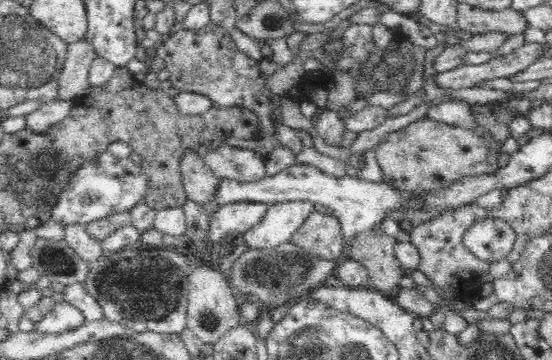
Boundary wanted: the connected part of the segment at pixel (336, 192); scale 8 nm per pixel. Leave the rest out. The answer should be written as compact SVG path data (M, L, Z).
M294 162L292 165L282 168L278 173L271 176L266 175L256 181L241 182L222 179L218 188L215 202L219 206L242 201L268 205L290 201L310 201L315 205L326 205L336 213L346 243L357 233L373 228L380 222L384 223L389 211L403 211L404 205L408 205L405 197L400 197L400 193L383 181L370 182L348 175L331 176L324 173L318 166L314 166L312 163L306 164L306 162Z

